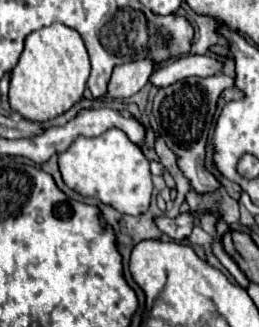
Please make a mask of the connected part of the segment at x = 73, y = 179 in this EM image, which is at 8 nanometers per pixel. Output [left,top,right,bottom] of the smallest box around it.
[58,128,150,216]

